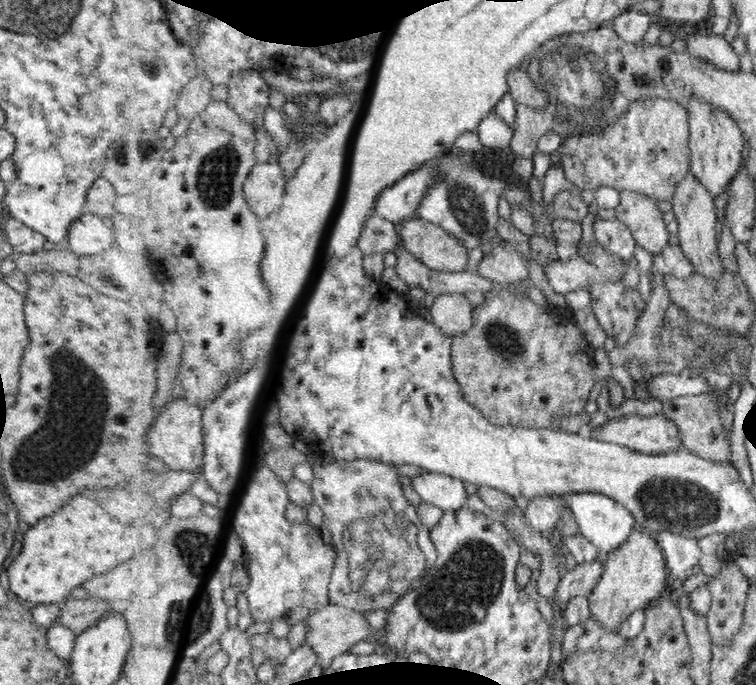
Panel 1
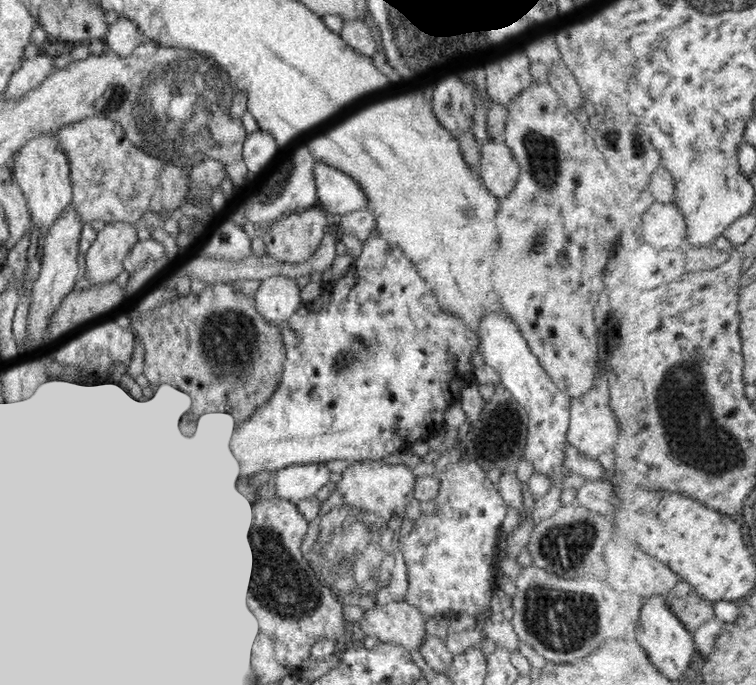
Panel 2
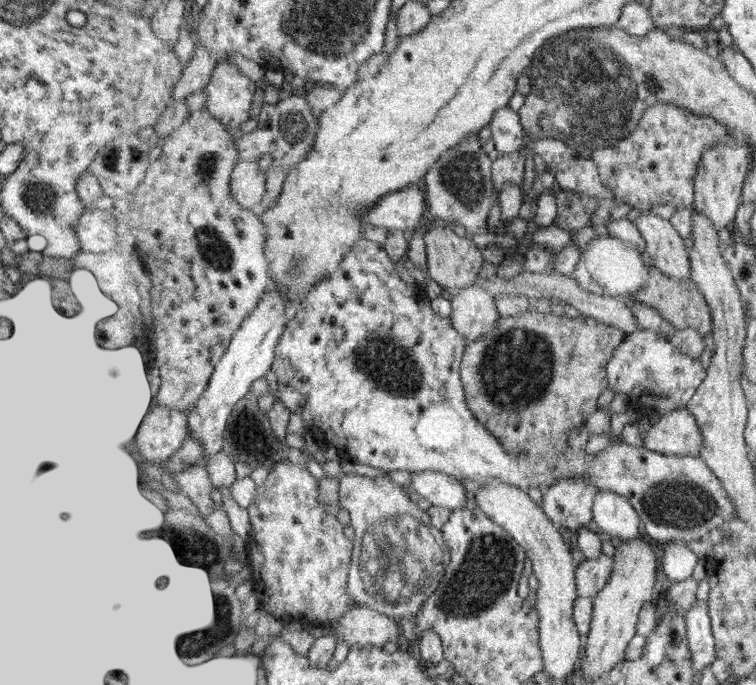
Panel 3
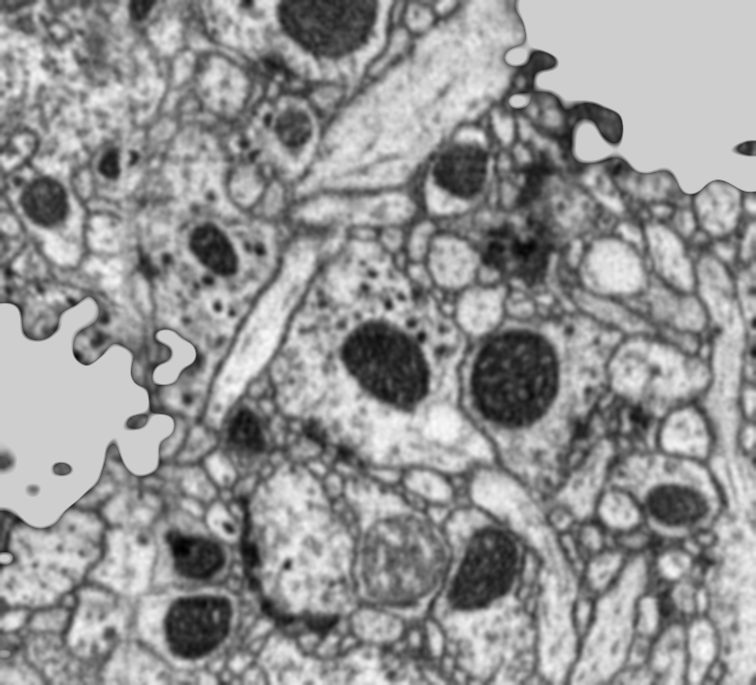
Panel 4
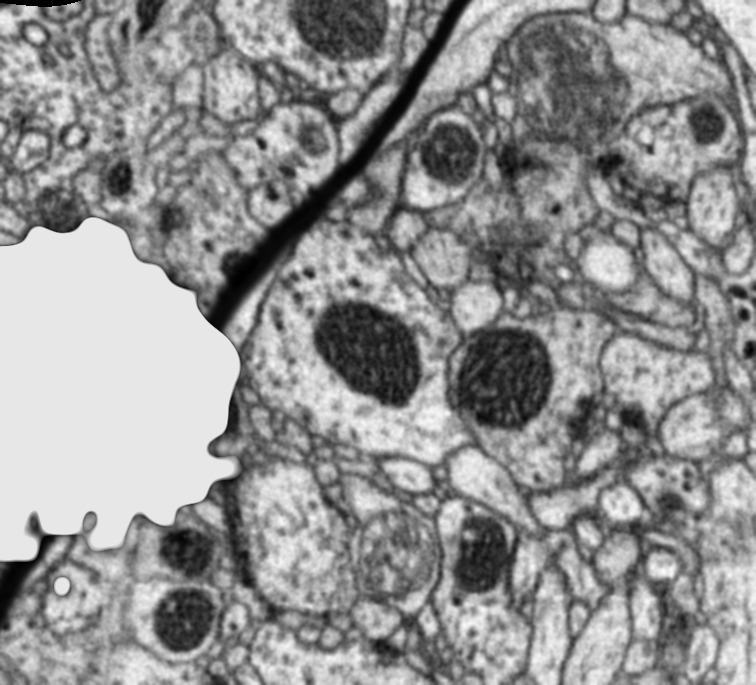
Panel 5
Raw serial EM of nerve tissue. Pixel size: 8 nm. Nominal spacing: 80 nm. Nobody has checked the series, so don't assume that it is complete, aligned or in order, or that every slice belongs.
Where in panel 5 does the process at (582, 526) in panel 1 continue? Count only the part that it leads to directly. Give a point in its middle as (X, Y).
(623, 505)

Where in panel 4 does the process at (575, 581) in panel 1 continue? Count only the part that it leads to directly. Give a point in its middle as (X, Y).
(603, 571)

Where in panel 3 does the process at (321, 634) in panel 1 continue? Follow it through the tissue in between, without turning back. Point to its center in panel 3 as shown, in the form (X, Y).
(365, 626)

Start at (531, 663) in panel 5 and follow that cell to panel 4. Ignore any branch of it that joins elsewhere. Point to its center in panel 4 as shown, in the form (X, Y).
(501, 493)

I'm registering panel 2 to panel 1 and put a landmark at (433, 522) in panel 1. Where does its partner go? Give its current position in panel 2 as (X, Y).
(304, 516)

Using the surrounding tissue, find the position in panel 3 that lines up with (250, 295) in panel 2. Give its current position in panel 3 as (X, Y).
(495, 312)

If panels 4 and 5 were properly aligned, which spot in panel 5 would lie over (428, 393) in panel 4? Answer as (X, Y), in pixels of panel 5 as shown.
(417, 385)

